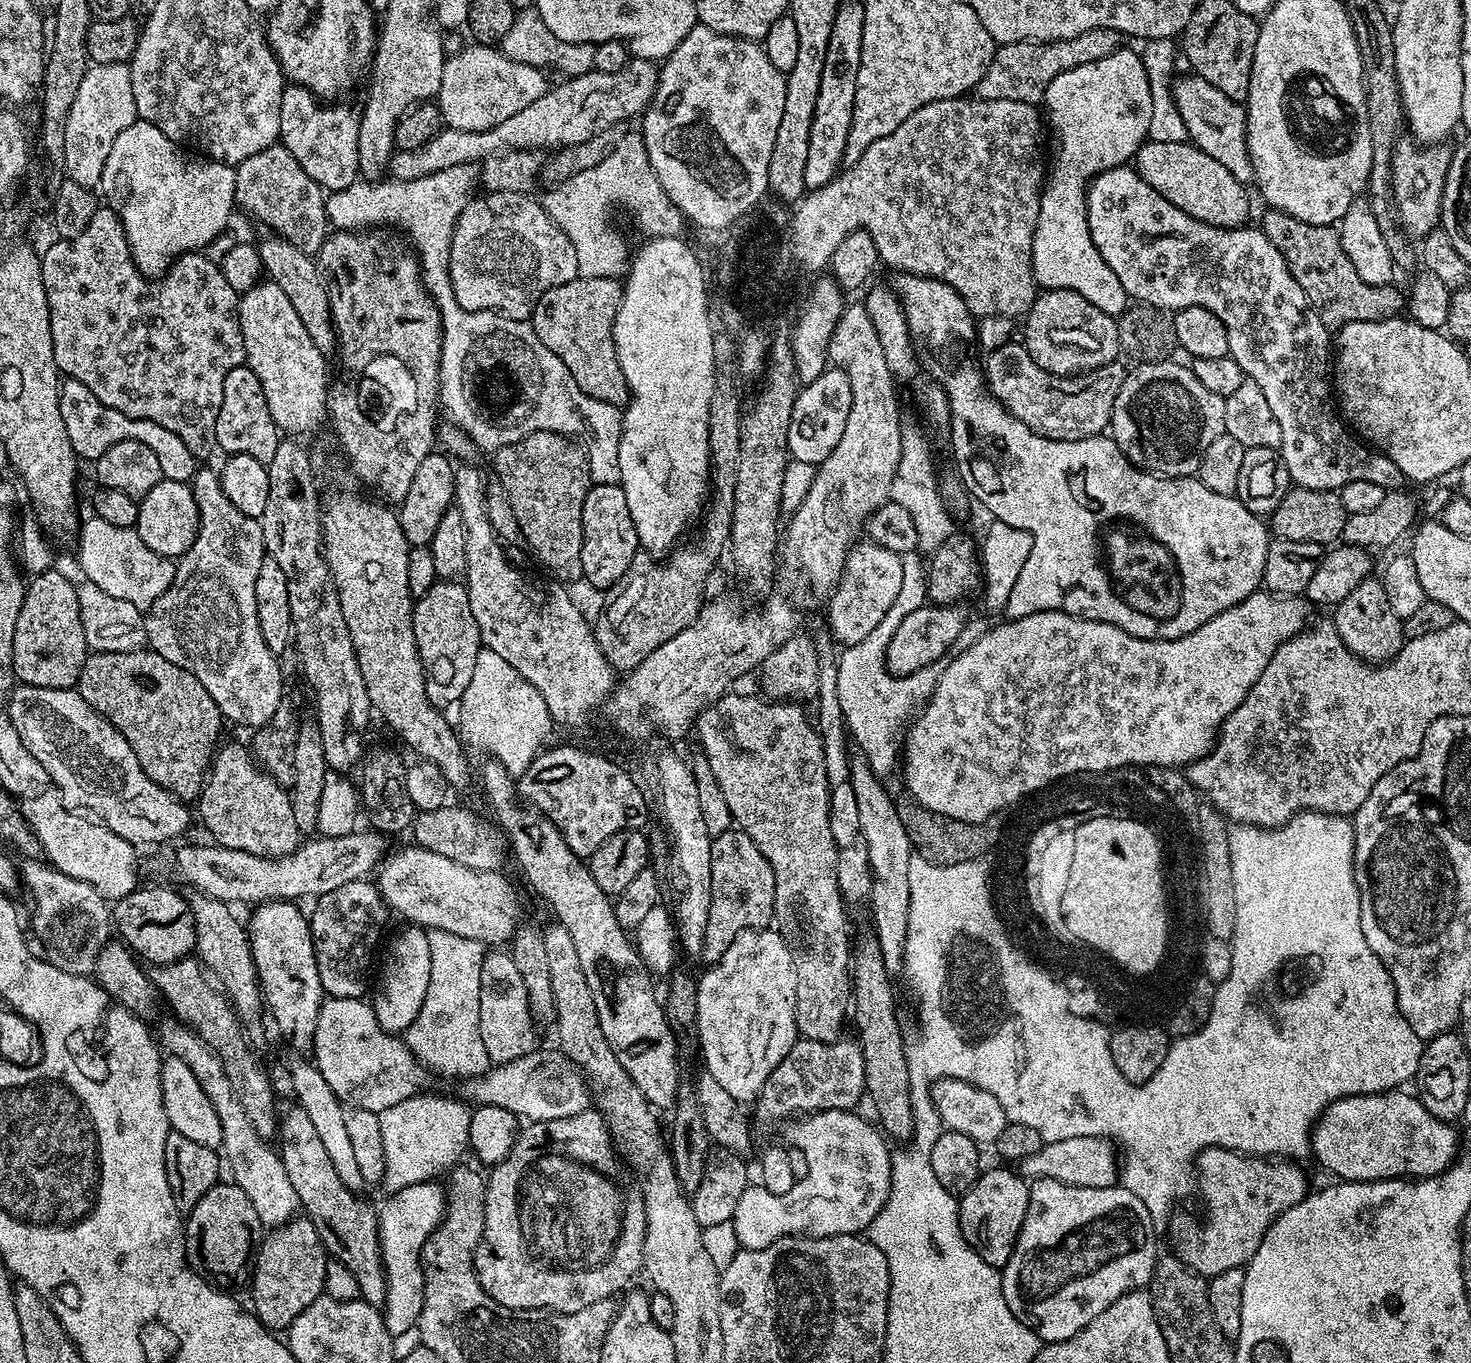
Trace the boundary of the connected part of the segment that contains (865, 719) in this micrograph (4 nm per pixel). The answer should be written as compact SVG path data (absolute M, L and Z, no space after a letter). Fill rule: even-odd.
M893 610L874 626L862 642L847 645L839 653L838 701L851 739L864 751L863 759L881 778L888 778L898 768L898 741L906 725L928 703L940 680L940 668L933 666L911 672L909 676L895 676L888 668L888 647L894 630L902 622L904 612Z

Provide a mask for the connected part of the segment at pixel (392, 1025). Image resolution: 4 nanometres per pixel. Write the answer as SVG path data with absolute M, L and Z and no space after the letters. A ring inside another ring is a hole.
M407 925L390 942L380 982L372 1005L379 1025L392 1035L405 1033L417 1018L430 984L430 944L428 932L419 925Z

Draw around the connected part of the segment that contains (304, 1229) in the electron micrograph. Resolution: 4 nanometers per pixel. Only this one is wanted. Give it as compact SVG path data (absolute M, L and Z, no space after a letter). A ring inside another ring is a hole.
M293 1218L287 1224L271 1229L260 1241L250 1281L250 1308L256 1319L269 1330L287 1330L298 1318L298 1314L302 1314L302 1310L310 1306L310 1302L324 1295L324 1279L329 1259L311 1220Z

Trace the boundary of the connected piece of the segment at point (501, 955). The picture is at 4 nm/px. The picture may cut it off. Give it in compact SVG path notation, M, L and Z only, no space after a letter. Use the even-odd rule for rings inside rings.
M504 950L489 951L480 975L480 1033L489 1061L493 1065L506 1064L537 1051L536 1024L538 1020L532 1015L526 982L522 982L522 973L514 966L514 958Z

